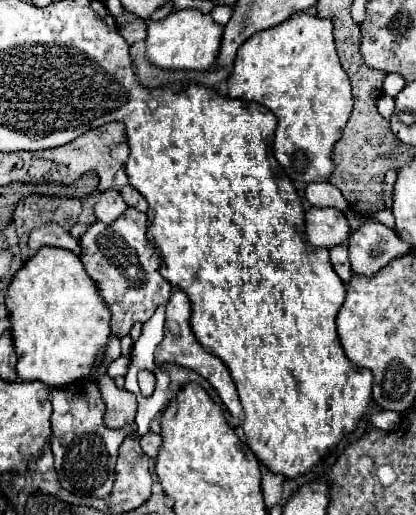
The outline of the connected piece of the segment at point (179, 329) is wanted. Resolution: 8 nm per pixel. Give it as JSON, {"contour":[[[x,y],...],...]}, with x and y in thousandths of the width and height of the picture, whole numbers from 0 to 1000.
{"contour":[[[418,563],[409,586],[399,590],[399,649],[394,649],[394,660],[375,676],[375,707],[385,711],[394,703],[418,703],[428,711],[471,718],[481,730],[490,730],[514,750],[514,757],[524,761],[524,769],[534,773],[534,781],[553,796],[553,804],[572,812],[582,804],[582,784],[572,777],[572,761],[567,761],[567,750],[558,742],[558,730],[553,730],[548,715],[538,711],[538,703],[524,691],[495,683],[481,672],[481,664],[471,660],[471,652],[462,649],[462,641],[457,641],[457,606],[462,602],[457,602],[452,575],[438,563]]]}

